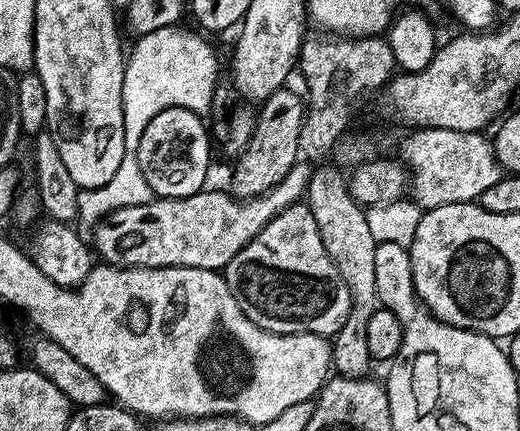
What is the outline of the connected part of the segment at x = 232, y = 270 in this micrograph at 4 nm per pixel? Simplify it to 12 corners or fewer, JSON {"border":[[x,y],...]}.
{"border":[[305,203],[227,263],[240,311],[269,333],[330,339],[348,283]]}

